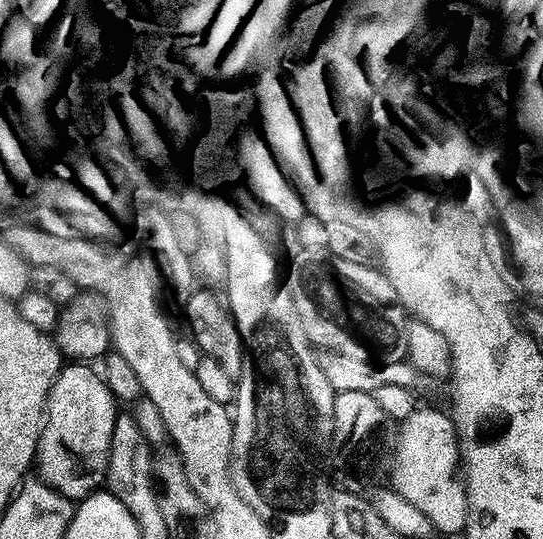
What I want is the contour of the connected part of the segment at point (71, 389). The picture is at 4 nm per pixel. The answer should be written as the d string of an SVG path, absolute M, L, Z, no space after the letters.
M67 363L53 378L47 390L45 412L41 417L39 440L35 447L35 461L38 476L52 485L61 495L72 499L82 499L98 490L107 475L107 456L111 446L111 431L117 416L117 402L110 391L97 379L94 368L83 363Z

